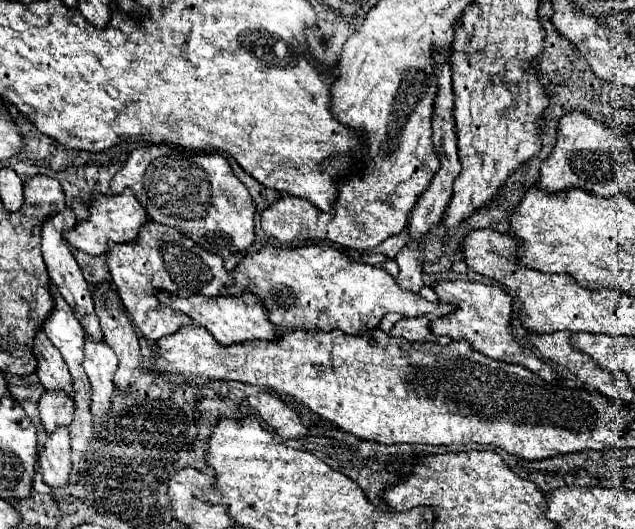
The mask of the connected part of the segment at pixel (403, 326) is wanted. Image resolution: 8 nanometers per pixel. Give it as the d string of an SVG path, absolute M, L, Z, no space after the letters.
M416 316L416 318L402 318L396 322L390 330L392 336L402 336L410 342L436 342L436 344L450 344L452 340L448 336L434 336L430 332L430 320L426 316Z

